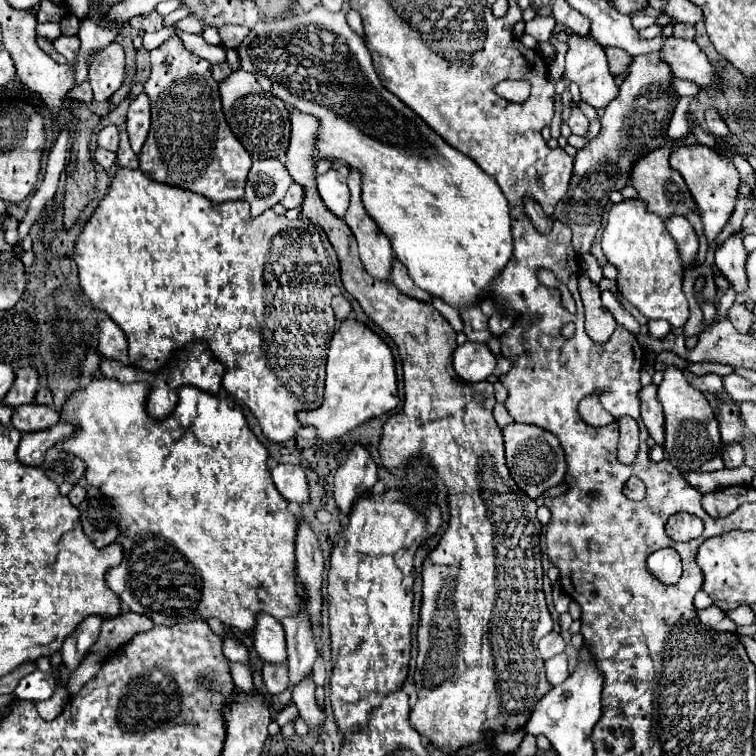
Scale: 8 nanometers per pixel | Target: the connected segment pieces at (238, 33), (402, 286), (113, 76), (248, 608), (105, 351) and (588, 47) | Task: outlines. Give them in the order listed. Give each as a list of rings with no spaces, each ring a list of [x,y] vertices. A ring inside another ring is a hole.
[[[238,25],[220,27],[220,37],[224,41],[224,47],[234,49],[234,51],[240,47],[240,43],[246,39],[248,33],[250,33],[250,29],[246,25],[242,25],[242,27],[238,27]]]
[[[396,257],[392,259],[390,279],[392,279],[392,283],[400,289],[400,293],[404,293],[404,295],[408,295],[408,297],[414,297],[414,299],[424,299],[424,301],[430,301],[428,293],[424,293],[422,289],[416,289],[416,285],[412,285],[412,281],[410,281],[410,277],[408,277],[408,273],[406,273],[404,265],[402,265]]]
[[[116,41],[96,53],[88,75],[88,81],[94,91],[94,101],[108,101],[122,87],[124,67],[124,49]]]
[[[96,375],[92,379],[92,383],[88,383],[86,387],[74,389],[68,395],[68,399],[60,411],[60,417],[76,427],[74,435],[62,441],[62,447],[66,451],[82,457],[82,461],[86,463],[84,477],[86,477],[88,485],[98,487],[120,513],[118,543],[124,547],[124,559],[118,567],[112,567],[106,573],[108,587],[120,597],[120,601],[124,601],[130,607],[130,611],[148,615],[156,625],[160,625],[160,623],[172,625],[180,617],[190,617],[190,619],[218,617],[226,629],[236,629],[236,631],[246,633],[246,631],[252,631],[258,611],[266,611],[276,619],[282,619],[288,613],[296,613],[296,609],[300,607],[300,599],[294,589],[296,587],[294,585],[294,579],[296,579],[296,573],[294,573],[296,571],[296,555],[294,555],[296,515],[288,511],[288,503],[276,493],[276,487],[272,485],[272,479],[270,479],[270,471],[266,467],[268,451],[256,439],[252,429],[248,427],[248,421],[246,421],[240,405],[234,403],[232,397],[214,397],[210,393],[202,393],[200,389],[196,389],[192,385],[184,385],[178,389],[178,403],[176,403],[174,411],[164,419],[152,419],[146,411],[148,393],[150,393],[148,383],[140,383],[140,381],[120,383],[120,381]]]
[[[110,317],[102,319],[98,329],[100,329],[100,341],[98,341],[100,357],[122,361],[124,365],[130,365],[130,359],[128,359],[128,353],[126,353],[124,331]]]
[[[568,35],[568,51],[566,51],[566,79],[574,81],[580,87],[580,97],[590,103],[594,109],[604,109],[618,93],[616,77],[608,69],[604,47],[590,35]]]

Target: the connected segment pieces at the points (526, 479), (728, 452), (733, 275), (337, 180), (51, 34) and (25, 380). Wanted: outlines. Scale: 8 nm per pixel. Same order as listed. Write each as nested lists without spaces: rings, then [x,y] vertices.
[[[510,423],[502,429],[504,435],[504,447],[506,447],[506,463],[510,469],[512,479],[516,485],[530,497],[540,497],[546,489],[562,483],[566,473],[566,459],[564,451],[560,447],[560,441],[546,429],[536,425],[524,425],[524,423]]]
[[[724,445],[722,459],[724,459],[724,467],[726,469],[740,467],[744,463],[744,449],[742,449],[742,445]]]
[[[740,233],[732,235],[728,241],[722,243],[720,249],[716,249],[716,265],[720,267],[722,275],[726,275],[726,279],[734,283],[738,293],[742,293],[746,285],[746,269],[744,269],[746,257],[748,253],[742,245]]]
[[[328,169],[326,173],[318,175],[318,191],[320,197],[324,199],[326,207],[338,215],[344,217],[346,209],[348,209],[348,201],[350,201],[350,193],[348,193],[348,185],[346,185],[346,173],[338,171],[338,169]]]
[[[48,21],[48,23],[40,23],[40,25],[36,27],[36,35],[54,41],[56,37],[60,37],[60,25],[58,25],[58,23],[52,23],[52,21]]]
[[[22,367],[16,371],[16,381],[4,397],[4,405],[20,407],[34,401],[38,389],[38,371],[34,367]]]

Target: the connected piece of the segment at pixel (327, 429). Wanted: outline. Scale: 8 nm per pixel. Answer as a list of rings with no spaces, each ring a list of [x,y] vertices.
[[[356,319],[342,321],[328,347],[324,401],[314,411],[298,411],[298,421],[302,425],[314,425],[318,439],[334,441],[364,421],[386,415],[396,407],[398,385],[390,347],[364,323]]]

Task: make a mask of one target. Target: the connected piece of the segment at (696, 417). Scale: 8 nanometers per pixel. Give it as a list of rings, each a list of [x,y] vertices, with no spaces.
[[[668,367],[664,371],[664,381],[658,387],[658,399],[660,399],[660,403],[664,407],[664,415],[666,415],[664,449],[666,449],[668,461],[682,473],[698,471],[702,463],[716,457],[716,449],[720,445],[718,421],[714,419],[706,397],[684,379],[682,369]]]

